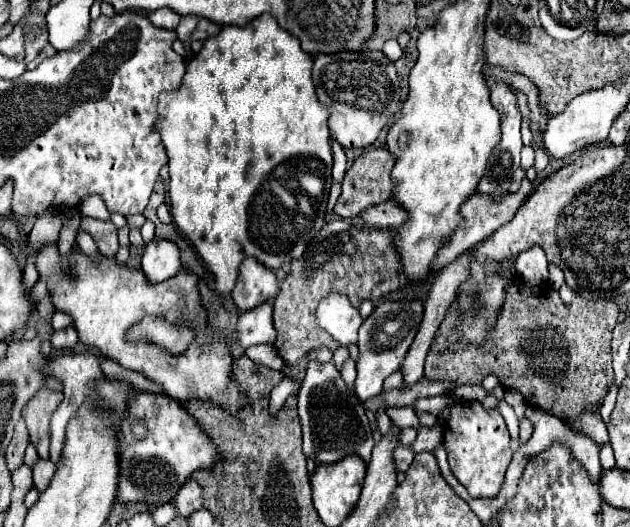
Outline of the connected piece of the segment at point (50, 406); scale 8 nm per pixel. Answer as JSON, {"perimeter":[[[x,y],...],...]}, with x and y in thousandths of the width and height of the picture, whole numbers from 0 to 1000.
{"perimeter":[[[63,736],[54,755],[38,770],[35,789],[48,820],[48,843],[57,846],[63,869],[76,869],[79,846],[79,789],[95,770],[98,744]]]}

